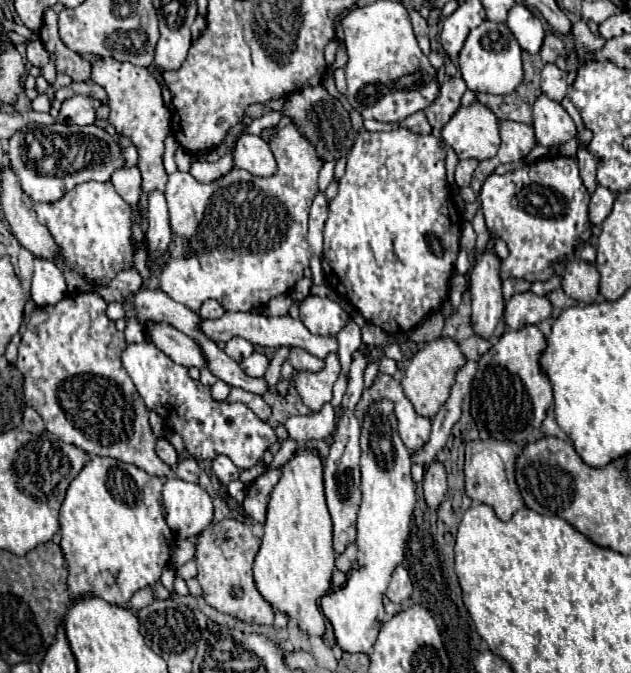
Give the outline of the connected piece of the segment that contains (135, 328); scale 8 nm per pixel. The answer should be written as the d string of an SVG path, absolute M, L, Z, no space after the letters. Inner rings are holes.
M130 318L128 320L124 334L126 334L126 342L128 344L132 344L132 342L144 342L146 340L146 336L142 332L142 324L140 324L138 318Z

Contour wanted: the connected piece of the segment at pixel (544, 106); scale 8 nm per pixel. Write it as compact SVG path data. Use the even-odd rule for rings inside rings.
M540 94L534 102L534 130L538 144L546 148L560 146L576 136L576 124L570 114L546 94Z

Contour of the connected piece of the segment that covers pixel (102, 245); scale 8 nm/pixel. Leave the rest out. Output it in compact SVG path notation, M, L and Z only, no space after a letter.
M86 182L66 192L56 202L34 204L38 222L44 224L62 246L70 268L98 284L108 284L120 270L132 268L132 212L128 204L118 196L110 182Z

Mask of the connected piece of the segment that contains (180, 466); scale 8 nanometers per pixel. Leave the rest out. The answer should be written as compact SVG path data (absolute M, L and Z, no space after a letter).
M186 458L186 460L178 462L176 470L174 470L176 478L186 480L186 482L198 482L198 472L200 472L200 468L198 468L194 458Z

